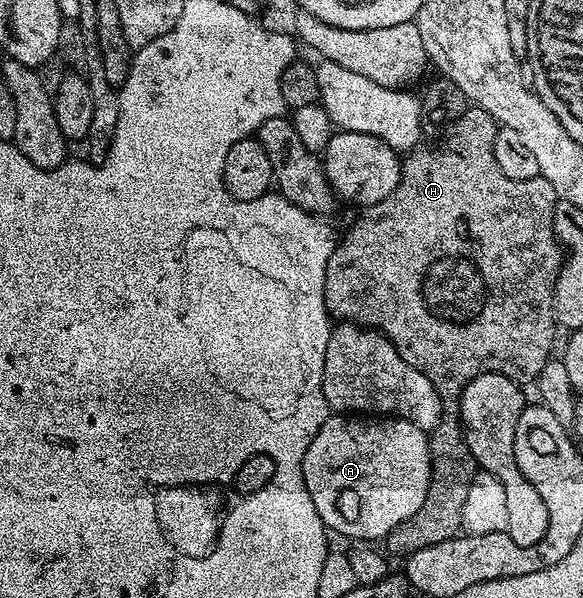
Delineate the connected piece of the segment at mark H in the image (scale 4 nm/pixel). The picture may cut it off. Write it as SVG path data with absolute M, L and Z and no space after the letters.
M470 105L463 112L463 116L459 116L451 127L454 134L449 138L449 150L414 149L402 161L399 184L395 184L395 192L391 192L391 196L387 196L379 204L364 207L358 213L361 215L354 220L353 227L346 232L345 239L342 237L331 252L331 260L327 260L325 307L329 310L330 319L356 322L358 326L381 331L387 340L391 340L391 344L399 352L399 356L403 356L403 360L407 360L407 364L411 364L411 368L423 372L423 376L427 376L427 380L431 380L435 392L439 392L441 397L441 423L429 434L431 476L429 477L427 496L423 500L419 512L415 512L415 516L403 520L403 524L395 524L395 528L391 528L391 532L383 540L384 549L390 555L408 556L419 552L419 548L431 548L431 544L443 544L443 540L451 540L462 533L463 504L467 501L467 492L471 489L471 480L477 475L479 469L461 431L461 393L465 391L465 385L471 380L475 380L475 376L480 374L502 374L514 380L522 380L521 378L535 380L539 376L543 364L548 362L554 353L555 319L553 305L555 304L555 284L563 265L563 247L557 241L557 233L553 231L553 213L559 199L555 188L545 178L538 176L531 180L511 180L511 176L506 176L503 168L499 168L499 164L495 164L495 136L498 129L498 122L488 112L478 106Z

